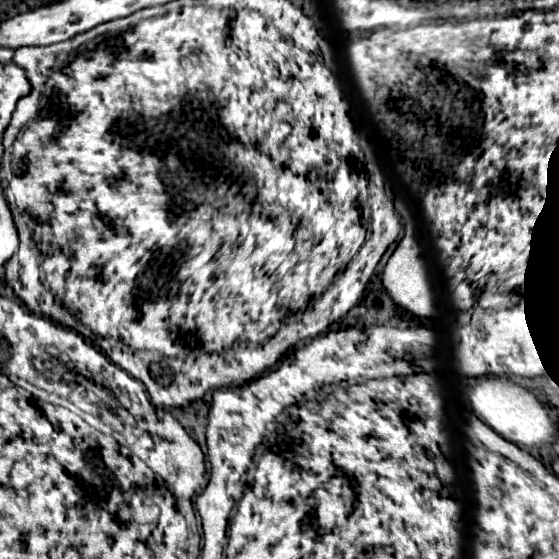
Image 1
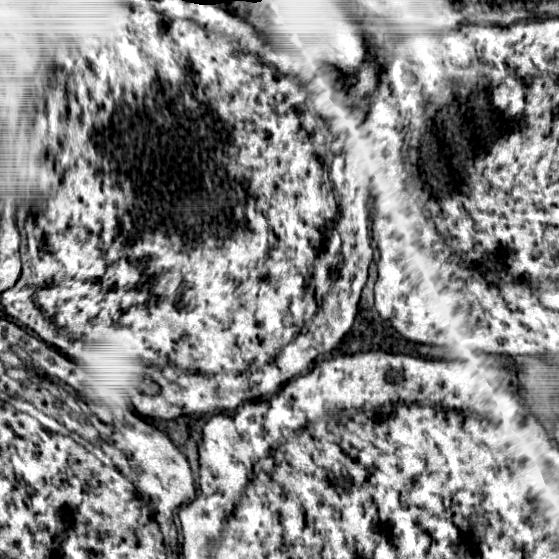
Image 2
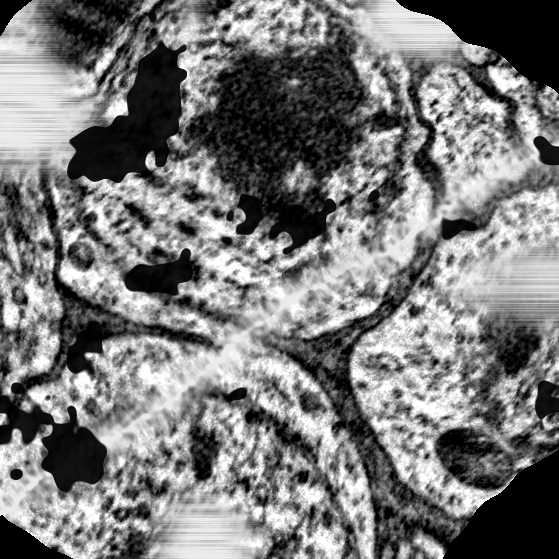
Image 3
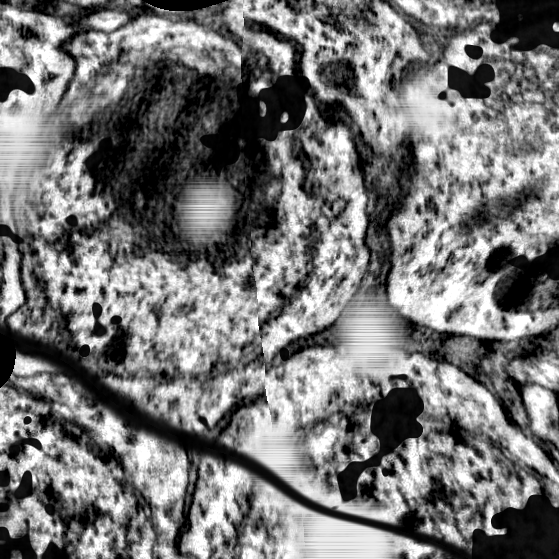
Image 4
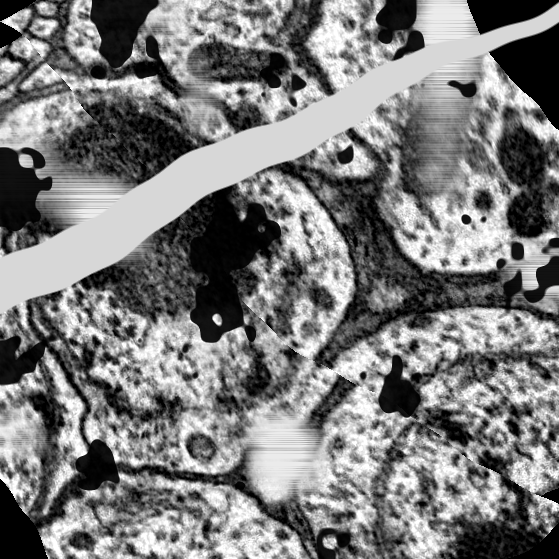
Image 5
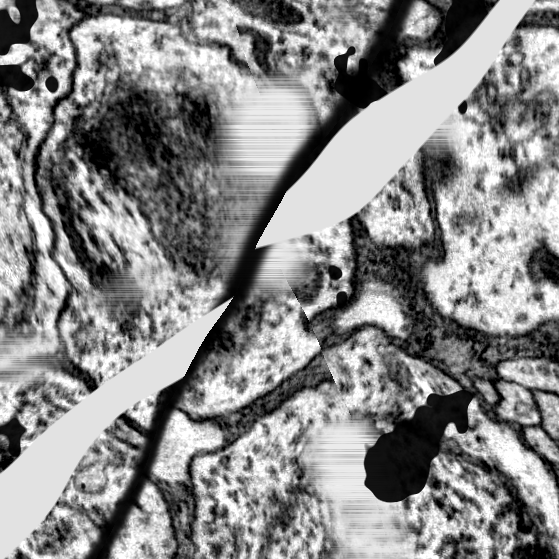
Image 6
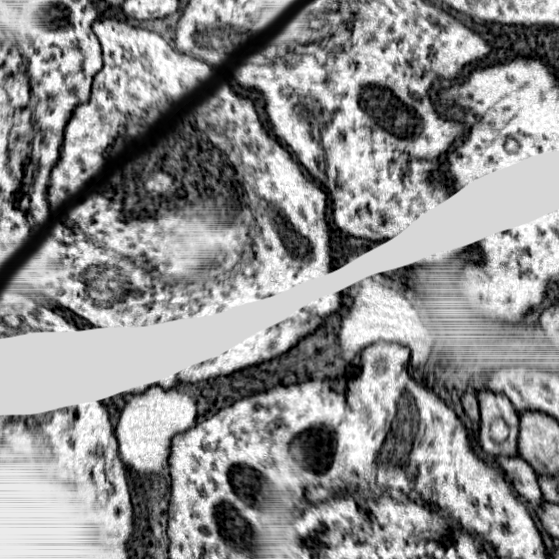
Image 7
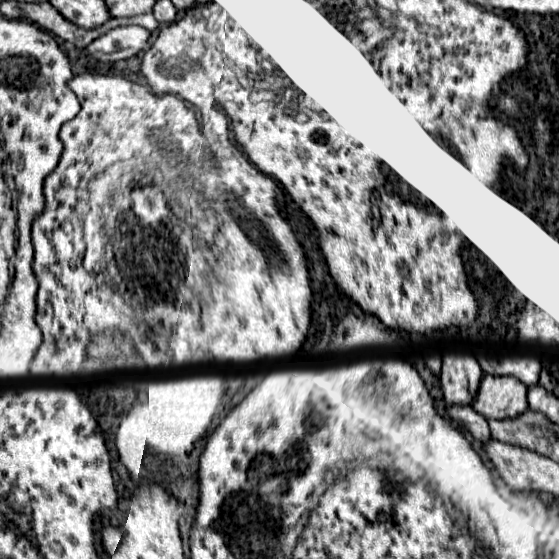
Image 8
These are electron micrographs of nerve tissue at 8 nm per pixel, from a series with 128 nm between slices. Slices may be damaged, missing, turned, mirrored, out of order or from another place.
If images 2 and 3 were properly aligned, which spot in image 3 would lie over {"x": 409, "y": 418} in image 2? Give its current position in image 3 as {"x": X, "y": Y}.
{"x": 296, "y": 451}

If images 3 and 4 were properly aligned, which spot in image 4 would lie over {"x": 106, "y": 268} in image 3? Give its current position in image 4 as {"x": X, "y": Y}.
{"x": 149, "y": 401}

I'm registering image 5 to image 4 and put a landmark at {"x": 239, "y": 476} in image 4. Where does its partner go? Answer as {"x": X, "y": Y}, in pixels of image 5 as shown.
{"x": 344, "y": 498}

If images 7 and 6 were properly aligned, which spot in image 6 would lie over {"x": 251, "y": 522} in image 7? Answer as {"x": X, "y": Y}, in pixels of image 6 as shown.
{"x": 271, "y": 534}

